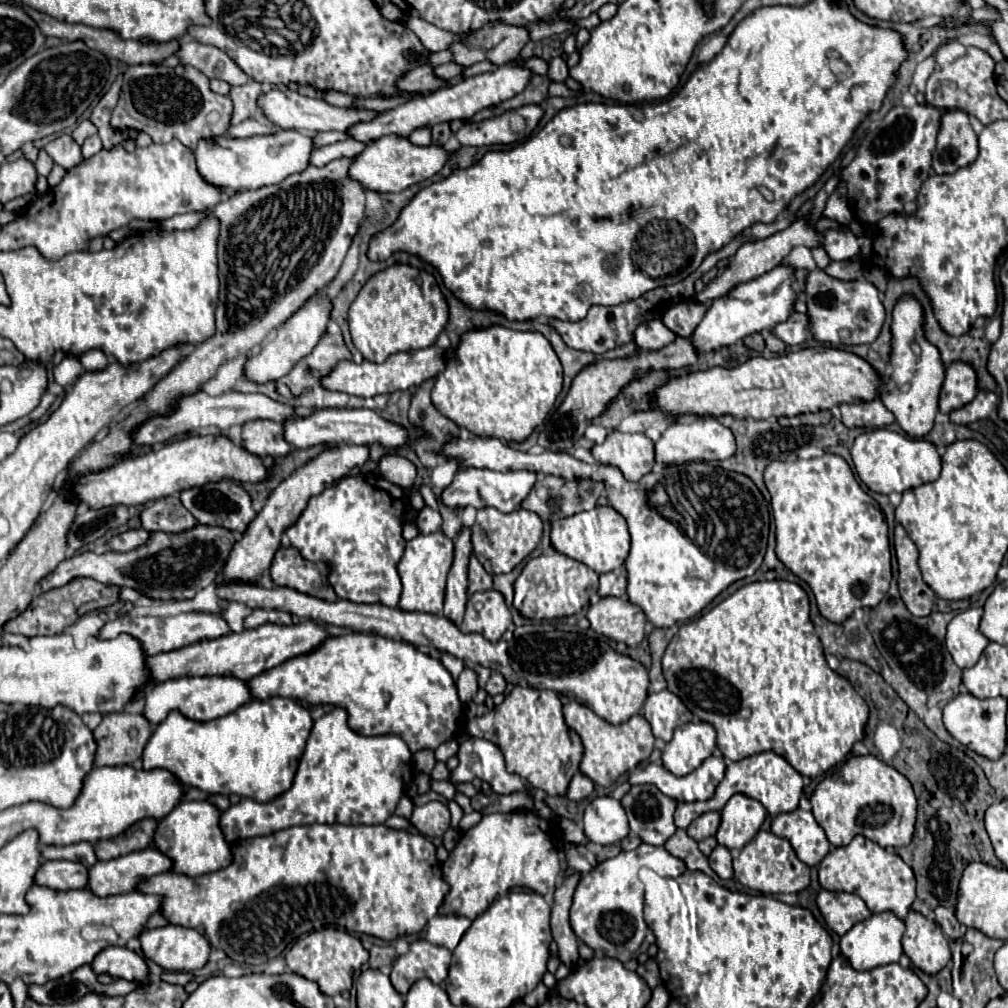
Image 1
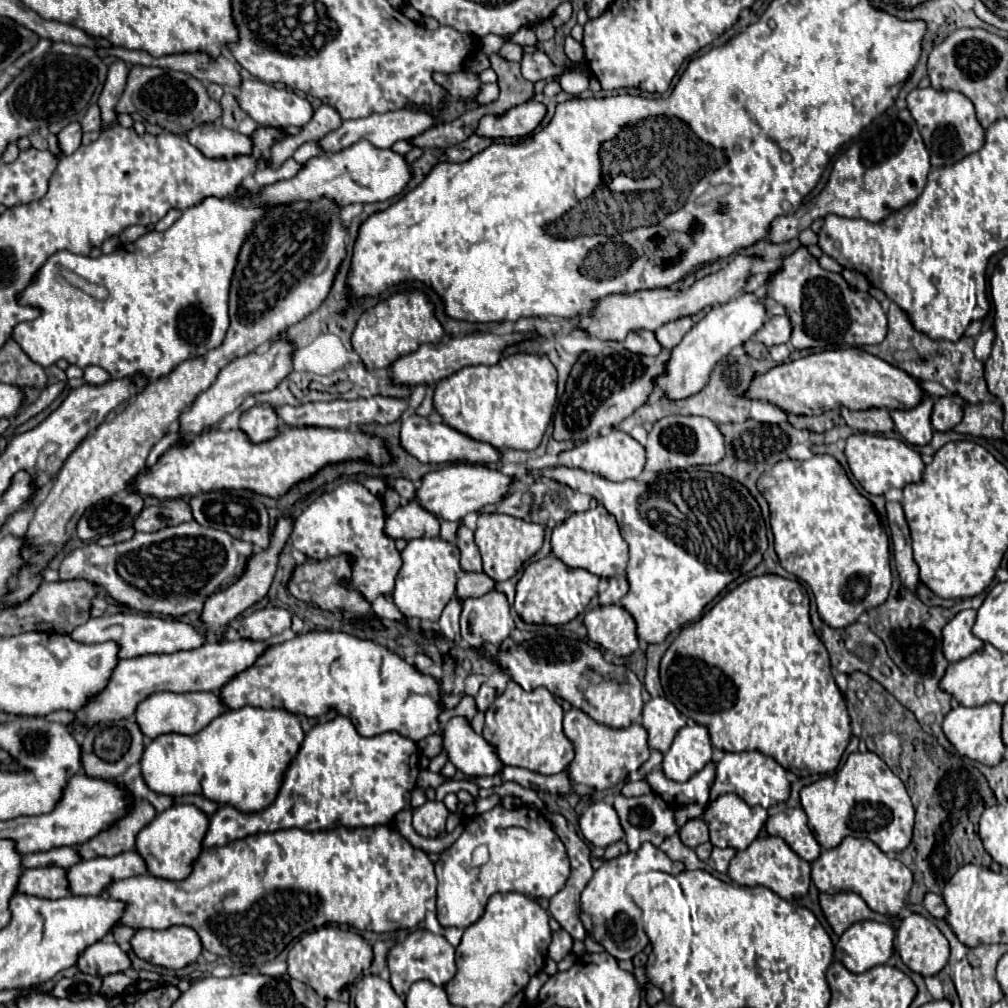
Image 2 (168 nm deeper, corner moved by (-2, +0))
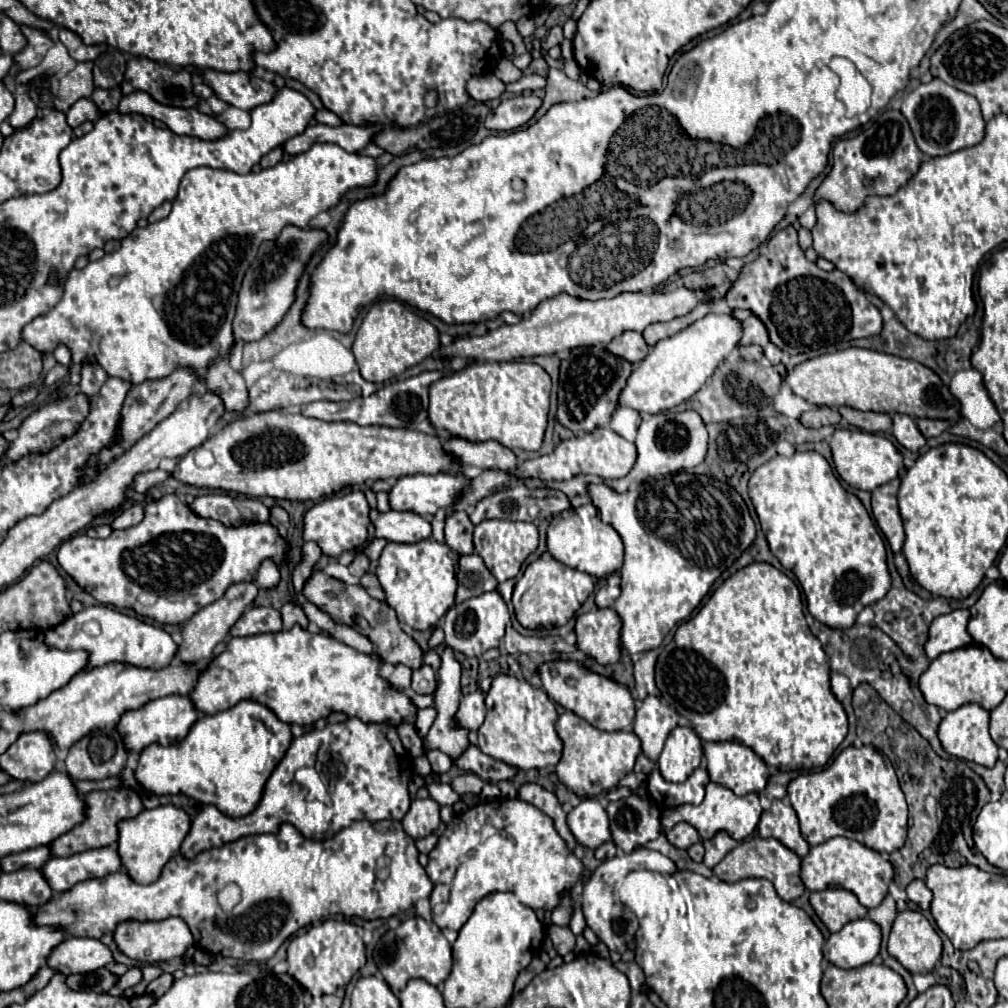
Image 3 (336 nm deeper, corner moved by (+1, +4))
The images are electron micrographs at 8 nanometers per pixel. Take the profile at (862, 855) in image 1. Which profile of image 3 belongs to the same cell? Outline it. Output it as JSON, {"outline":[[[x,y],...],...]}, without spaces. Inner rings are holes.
{"outline":[[[837,836],[809,850],[801,864],[801,880],[811,892],[825,888],[845,888],[853,892],[865,908],[875,908],[889,894],[889,884],[895,880],[895,870],[893,864],[877,850],[871,850],[857,840]]]}

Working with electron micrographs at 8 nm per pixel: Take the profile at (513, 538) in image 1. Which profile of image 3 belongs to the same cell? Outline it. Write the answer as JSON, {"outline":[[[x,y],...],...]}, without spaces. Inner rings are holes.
{"outline":[[[483,520],[475,526],[473,534],[475,552],[483,558],[487,570],[499,580],[505,582],[509,578],[515,578],[525,558],[537,550],[539,534],[537,526],[533,522],[511,522],[511,520]]]}

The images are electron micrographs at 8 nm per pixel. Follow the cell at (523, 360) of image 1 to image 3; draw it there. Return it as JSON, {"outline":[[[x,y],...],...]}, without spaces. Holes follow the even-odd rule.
{"outline":[[[473,362],[429,388],[429,420],[437,436],[497,440],[505,448],[539,450],[549,414],[549,374],[533,362]]]}

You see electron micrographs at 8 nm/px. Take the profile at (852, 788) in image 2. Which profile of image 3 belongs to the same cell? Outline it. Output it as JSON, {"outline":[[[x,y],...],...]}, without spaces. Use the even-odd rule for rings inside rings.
{"outline":[[[875,746],[845,748],[825,770],[813,772],[813,774],[803,774],[803,776],[797,776],[795,780],[791,780],[789,788],[787,788],[787,796],[799,816],[801,834],[811,846],[823,844],[835,836],[845,836],[845,838],[853,838],[853,840],[881,852],[881,854],[891,854],[893,850],[901,848],[907,840],[907,804],[905,804],[903,790],[899,786],[899,780],[897,780],[897,774],[895,774],[891,762],[883,754],[879,754],[879,750]]]}

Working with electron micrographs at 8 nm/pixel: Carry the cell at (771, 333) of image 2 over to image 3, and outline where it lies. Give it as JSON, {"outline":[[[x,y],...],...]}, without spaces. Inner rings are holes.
{"outline":[[[753,314],[747,320],[743,320],[743,336],[741,336],[741,346],[743,344],[759,344],[767,346],[769,344],[769,332],[767,326]]]}

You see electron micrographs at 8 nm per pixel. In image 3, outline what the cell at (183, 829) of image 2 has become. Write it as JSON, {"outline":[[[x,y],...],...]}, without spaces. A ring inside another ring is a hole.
{"outline":[[[173,804],[143,810],[133,820],[123,820],[119,824],[119,856],[129,876],[133,876],[133,880],[141,884],[151,884],[153,880],[159,880],[161,870],[169,862],[169,858],[179,852],[181,842],[187,836],[189,828],[191,828],[189,814]]]}

